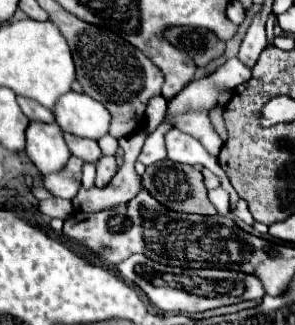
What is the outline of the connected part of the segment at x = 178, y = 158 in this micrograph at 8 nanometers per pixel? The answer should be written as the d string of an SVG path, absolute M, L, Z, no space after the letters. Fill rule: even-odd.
M169 129L165 133L165 145L167 145L167 157L175 163L187 163L187 165L203 165L216 174L221 181L221 186L230 194L231 205L239 199L236 191L229 182L228 177L218 163L217 157L209 155L205 147L191 135L179 131L179 129Z

